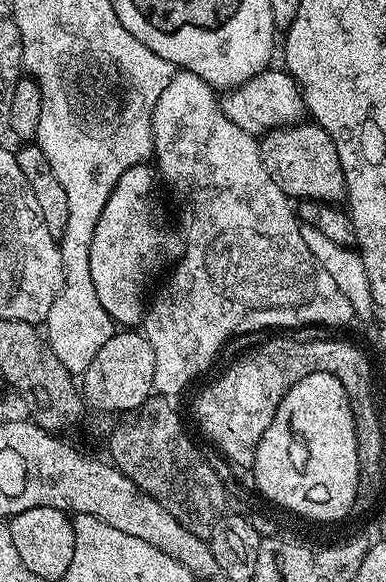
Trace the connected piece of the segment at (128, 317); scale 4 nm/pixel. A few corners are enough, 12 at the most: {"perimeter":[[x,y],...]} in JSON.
{"perimeter":[[157,170],[117,180],[93,228],[89,276],[123,328],[183,255]]}

